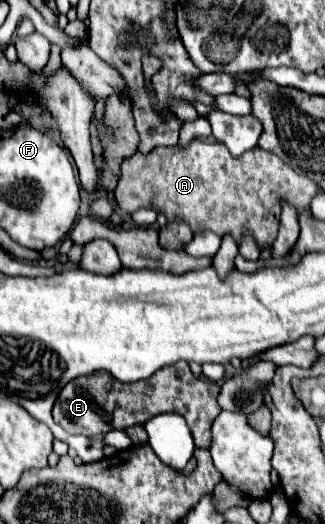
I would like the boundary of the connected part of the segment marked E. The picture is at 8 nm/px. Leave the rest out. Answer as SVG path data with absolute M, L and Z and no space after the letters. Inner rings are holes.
M178 362L170 368L162 368L162 372L156 372L150 380L142 380L138 384L118 384L118 380L112 380L108 372L96 372L72 380L58 394L52 414L54 422L60 424L66 432L94 438L110 432L112 428L126 430L134 424L146 424L150 418L162 412L176 412L184 416L184 420L188 422L196 448L208 450L212 446L212 432L210 432L212 422L222 412L222 408L218 408L216 402L218 394L220 386L216 382L190 376L188 362ZM112 416L114 416L114 426L112 426Z

